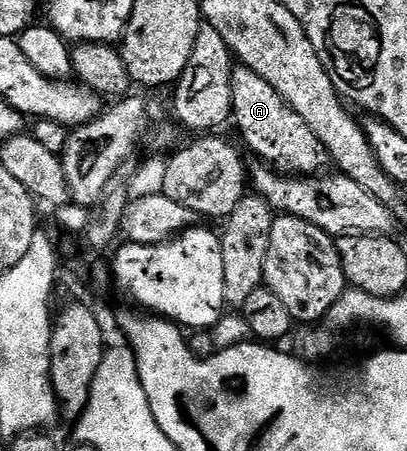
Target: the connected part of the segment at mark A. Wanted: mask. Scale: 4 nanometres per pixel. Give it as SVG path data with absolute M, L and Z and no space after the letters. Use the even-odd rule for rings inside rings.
M235 67L231 70L233 87L233 125L239 128L243 136L242 144L256 153L260 162L284 175L315 175L329 165L329 158L321 139L313 135L309 123L293 111L289 103L257 71Z

